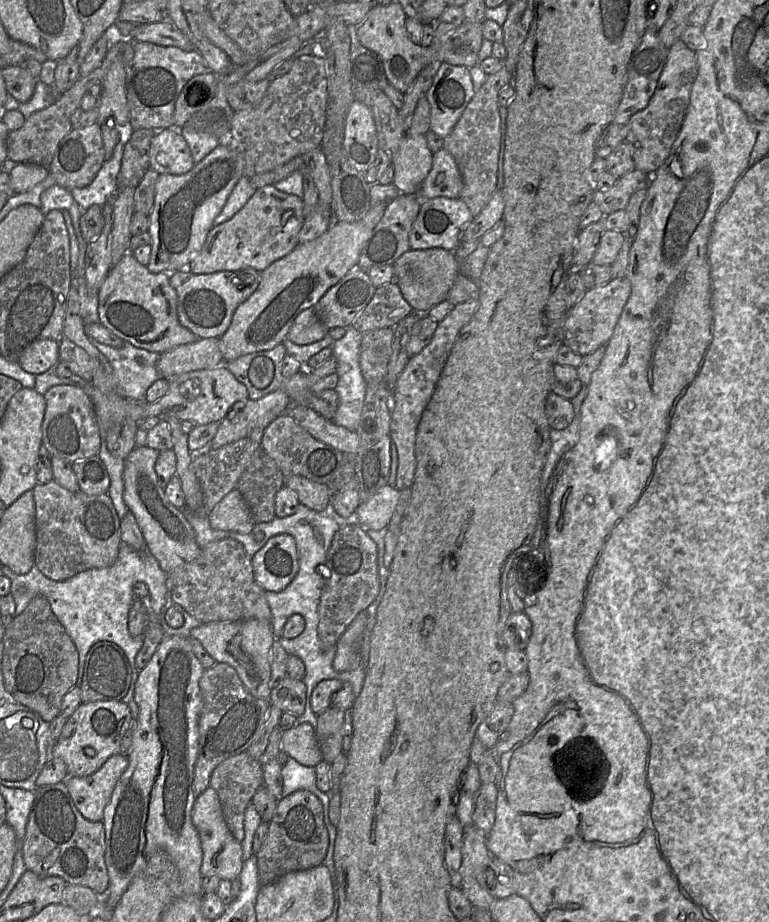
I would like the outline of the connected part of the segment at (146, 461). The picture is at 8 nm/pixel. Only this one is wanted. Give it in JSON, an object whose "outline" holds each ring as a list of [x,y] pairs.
{"outline":[[[148,446],[135,447],[124,460],[123,499],[134,515],[146,543],[146,549],[158,561],[160,568],[168,574],[173,569],[197,558],[201,552],[194,530],[181,510],[166,497],[159,485],[155,463],[159,456],[156,449]]]}

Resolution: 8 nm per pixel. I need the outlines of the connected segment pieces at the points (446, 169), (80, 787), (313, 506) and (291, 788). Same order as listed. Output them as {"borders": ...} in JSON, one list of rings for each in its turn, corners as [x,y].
{"borders":[[[[444,147],[433,153],[432,168],[419,192],[421,199],[460,198],[463,180],[453,156]]],[[[124,754],[111,756],[99,770],[85,776],[68,776],[64,781],[68,792],[82,816],[92,822],[101,822],[112,792],[128,766]]],[[[297,475],[287,476],[285,485],[295,492],[301,505],[317,512],[331,509],[334,494],[329,485]]],[[[289,757],[286,763],[282,766],[282,778],[283,786],[281,798],[299,790],[306,790],[314,794],[321,802],[324,812],[324,821],[329,834],[329,844],[332,844],[333,847],[331,857],[331,859],[333,859],[337,829],[336,826],[331,824],[328,818],[330,794],[323,793],[317,788],[314,768],[303,766],[293,758]]]]}

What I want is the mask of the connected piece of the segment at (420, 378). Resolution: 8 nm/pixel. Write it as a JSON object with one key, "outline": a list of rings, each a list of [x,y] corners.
{"outline":[[[471,300],[455,305],[454,309],[438,323],[438,327],[423,350],[409,358],[407,365],[399,375],[392,394],[392,416],[390,435],[398,454],[396,474],[397,490],[409,488],[414,480],[416,471],[415,441],[422,414],[431,400],[436,384],[441,376],[449,354],[460,330],[470,322],[478,309],[478,301]]]}

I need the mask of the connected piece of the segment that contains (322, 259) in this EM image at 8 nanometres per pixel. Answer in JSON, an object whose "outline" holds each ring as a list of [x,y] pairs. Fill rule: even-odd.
{"outline":[[[371,205],[366,216],[357,222],[334,221],[321,236],[298,244],[286,256],[261,271],[257,289],[237,307],[229,328],[219,338],[224,365],[246,354],[271,350],[282,344],[295,318],[303,310],[313,308],[329,288],[358,267],[361,251],[383,217],[387,205]]]}

